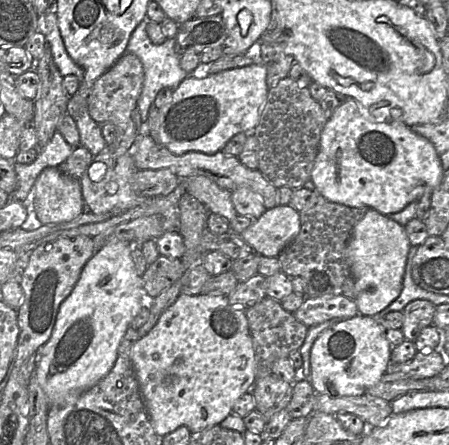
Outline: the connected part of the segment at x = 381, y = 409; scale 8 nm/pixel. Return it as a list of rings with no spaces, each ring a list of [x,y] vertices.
[[[316,393],[315,412],[353,414],[360,417],[368,428],[384,425],[393,415],[389,402],[370,395],[335,398]]]

